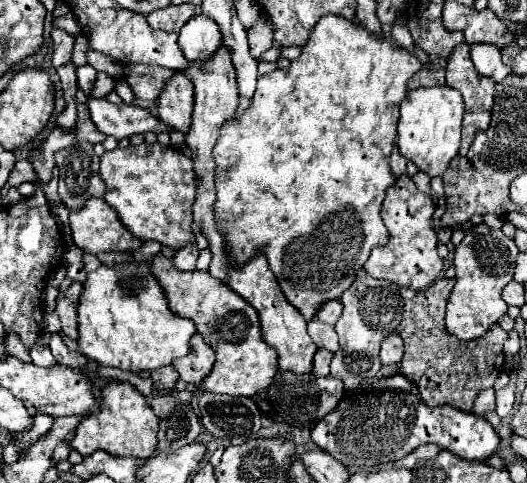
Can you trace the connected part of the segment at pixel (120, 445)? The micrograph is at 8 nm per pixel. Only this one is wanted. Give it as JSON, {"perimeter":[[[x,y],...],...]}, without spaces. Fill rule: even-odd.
{"perimeter":[[[112,381],[102,389],[100,413],[82,419],[80,425],[76,427],[72,447],[84,457],[92,455],[96,449],[102,449],[112,455],[148,459],[156,451],[156,433],[158,433],[158,419],[152,413],[146,397],[130,383]]]}

